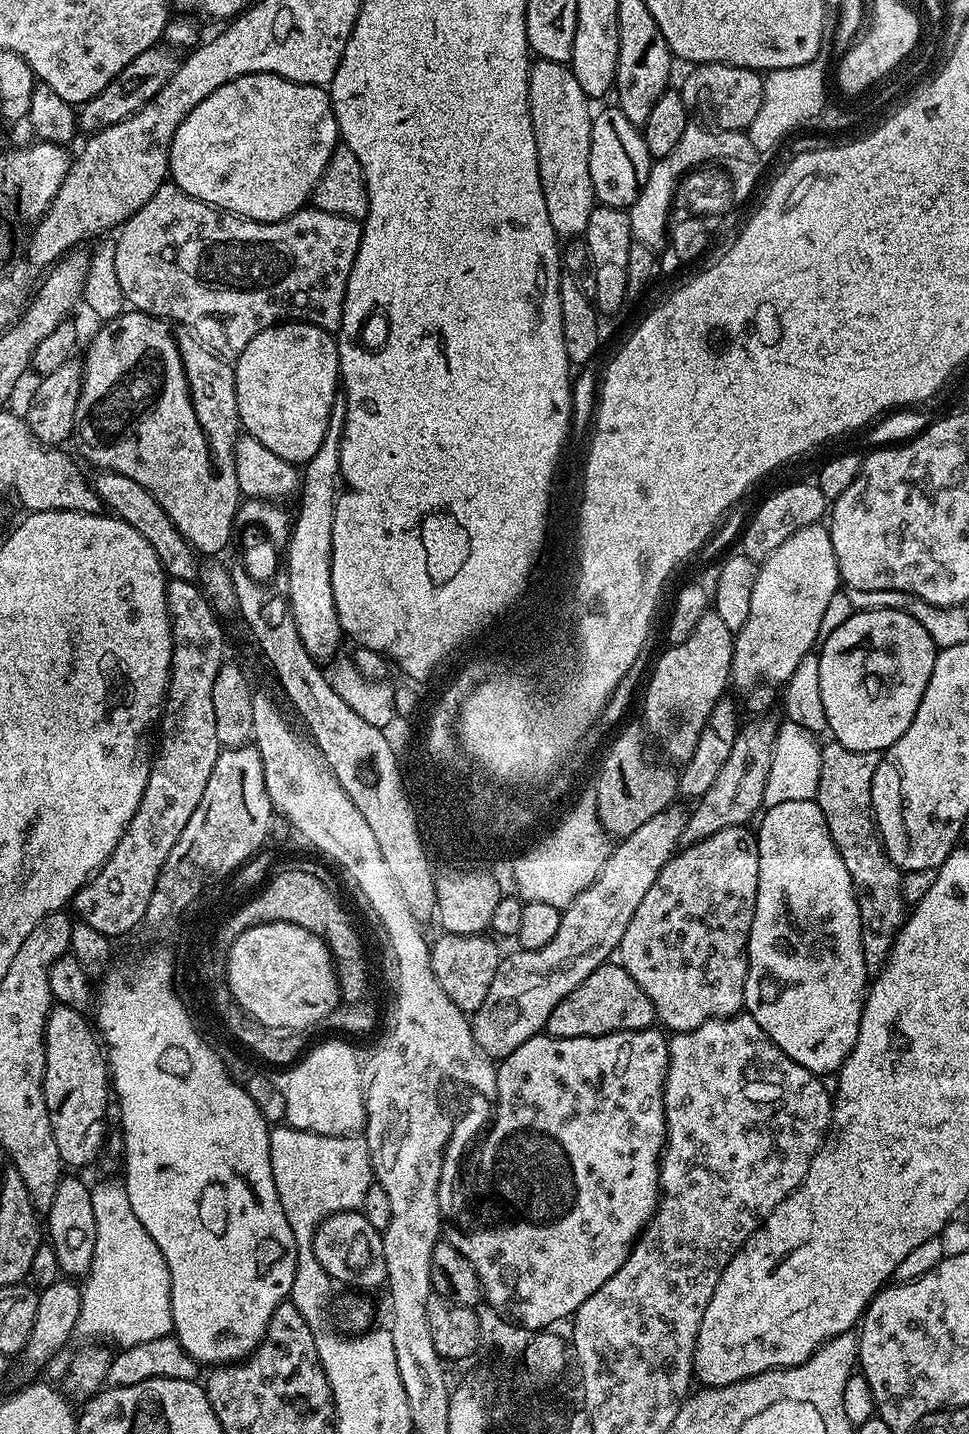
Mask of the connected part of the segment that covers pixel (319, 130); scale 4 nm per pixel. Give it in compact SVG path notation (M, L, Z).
M255 72L234 78L230 82L226 82L226 86L218 86L218 90L214 90L214 94L210 94L210 98L202 98L202 102L198 102L198 106L194 106L194 110L190 110L190 114L186 114L182 126L178 126L172 139L168 171L171 183L177 184L190 199L200 200L212 208L219 208L221 212L242 216L245 220L257 220L263 224L269 224L285 220L286 217L299 212L309 203L312 191L315 190L317 182L322 178L337 143L338 129L332 109L332 97L321 85L299 84L269 72Z

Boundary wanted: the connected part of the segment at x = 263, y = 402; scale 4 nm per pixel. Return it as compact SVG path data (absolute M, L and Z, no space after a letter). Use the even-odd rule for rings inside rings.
M307 322L274 324L250 338L246 350L242 350L242 354L234 362L234 371L236 401L243 431L258 438L258 442L262 442L266 450L274 450L278 458L286 458L286 462L297 466L307 464L310 458L314 458L314 454L318 454L322 438L326 438L330 410L342 380L340 355L333 333L323 332L317 324Z

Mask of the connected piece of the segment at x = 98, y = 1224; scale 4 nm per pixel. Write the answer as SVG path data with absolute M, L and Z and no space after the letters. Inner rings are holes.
M119 1179L100 1180L97 1184L93 1183L91 1189L96 1241L92 1270L83 1281L80 1290L82 1306L78 1314L75 1335L81 1336L84 1342L109 1340L104 1342L109 1345L116 1344L117 1349L138 1346L142 1342L154 1342L154 1338L173 1335L172 1283L168 1263L166 1258L162 1258L162 1250L158 1250L154 1238L146 1234L146 1226L138 1222L134 1209L130 1207L130 1198Z

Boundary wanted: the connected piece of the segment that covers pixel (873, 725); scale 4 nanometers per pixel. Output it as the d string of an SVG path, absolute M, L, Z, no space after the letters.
M868 608L848 616L832 633L823 637L818 648L820 665L818 682L822 686L822 706L826 710L826 722L831 739L846 746L846 750L879 752L891 749L902 734L914 722L922 694L930 682L930 670L934 670L936 643L926 634L907 610L896 608Z

